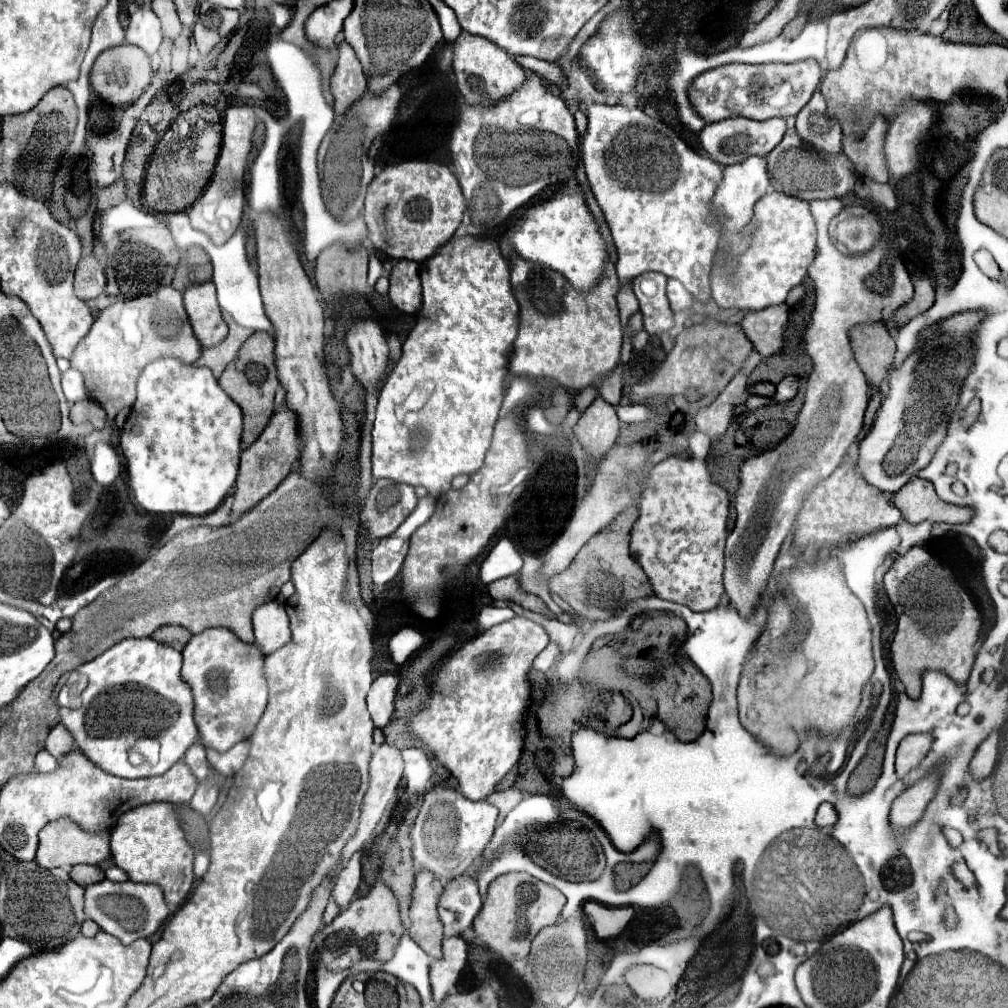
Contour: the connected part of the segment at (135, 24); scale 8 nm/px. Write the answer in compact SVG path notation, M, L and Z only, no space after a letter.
M143 6L131 14L129 26L125 30L125 44L133 44L147 54L155 54L161 46L161 40L161 22L149 6Z

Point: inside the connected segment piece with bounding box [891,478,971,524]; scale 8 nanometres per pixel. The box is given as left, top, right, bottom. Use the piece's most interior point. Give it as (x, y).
(917, 500)

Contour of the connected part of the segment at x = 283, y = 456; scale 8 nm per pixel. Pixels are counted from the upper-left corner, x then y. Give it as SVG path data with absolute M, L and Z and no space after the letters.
M277 410L273 418L269 420L267 428L263 434L247 448L241 452L241 464L239 464L239 476L235 484L235 504L233 504L233 518L239 518L245 514L255 502L265 498L271 490L277 488L277 484L291 472L291 466L297 462L301 450L301 442L297 436L297 426L295 426L295 416L291 416L291 410Z

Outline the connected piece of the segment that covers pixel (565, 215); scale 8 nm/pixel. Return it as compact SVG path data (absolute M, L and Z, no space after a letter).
M565 194L561 198L535 204L521 220L513 222L511 228L511 244L519 256L561 272L571 282L571 286L575 286L575 290L587 292L603 276L605 260L609 260L605 240L581 196Z

